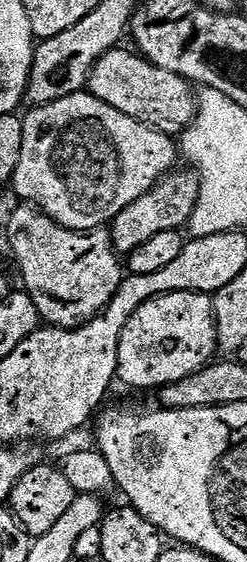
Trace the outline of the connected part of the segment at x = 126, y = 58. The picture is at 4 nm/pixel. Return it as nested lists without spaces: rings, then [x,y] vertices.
[[[110,49],[104,57],[97,59],[89,82],[95,97],[101,99],[101,103],[109,103],[109,107],[117,107],[121,115],[129,115],[163,133],[182,134],[195,122],[197,93],[192,82],[173,71],[157,67],[138,52],[128,49]]]

